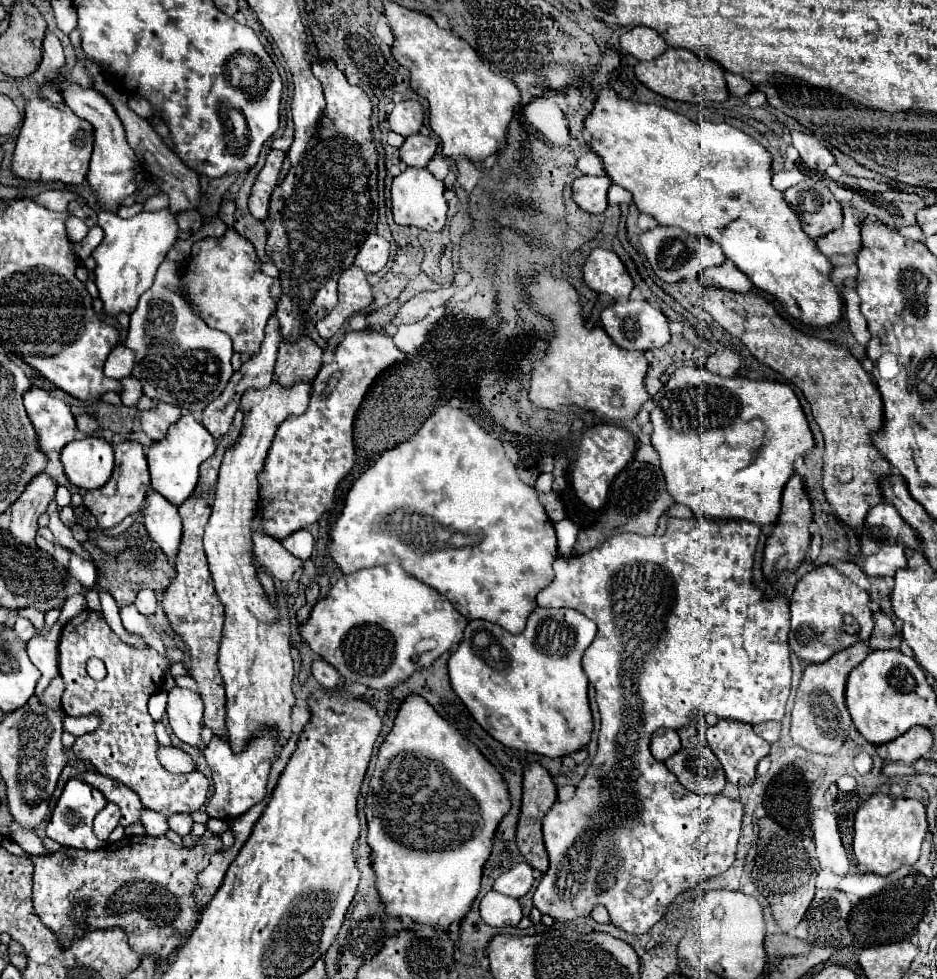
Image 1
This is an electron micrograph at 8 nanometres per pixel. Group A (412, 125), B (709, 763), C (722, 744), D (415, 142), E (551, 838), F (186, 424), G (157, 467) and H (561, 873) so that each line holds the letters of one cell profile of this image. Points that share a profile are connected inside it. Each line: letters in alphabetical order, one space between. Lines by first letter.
A
B
C
D
E H
F G

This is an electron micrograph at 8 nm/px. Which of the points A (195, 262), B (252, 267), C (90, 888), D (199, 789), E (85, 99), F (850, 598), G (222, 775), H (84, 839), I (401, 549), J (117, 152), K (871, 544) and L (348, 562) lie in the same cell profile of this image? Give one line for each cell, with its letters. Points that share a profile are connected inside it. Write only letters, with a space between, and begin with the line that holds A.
A B
C
D
E J
F
G
H
I L
K

